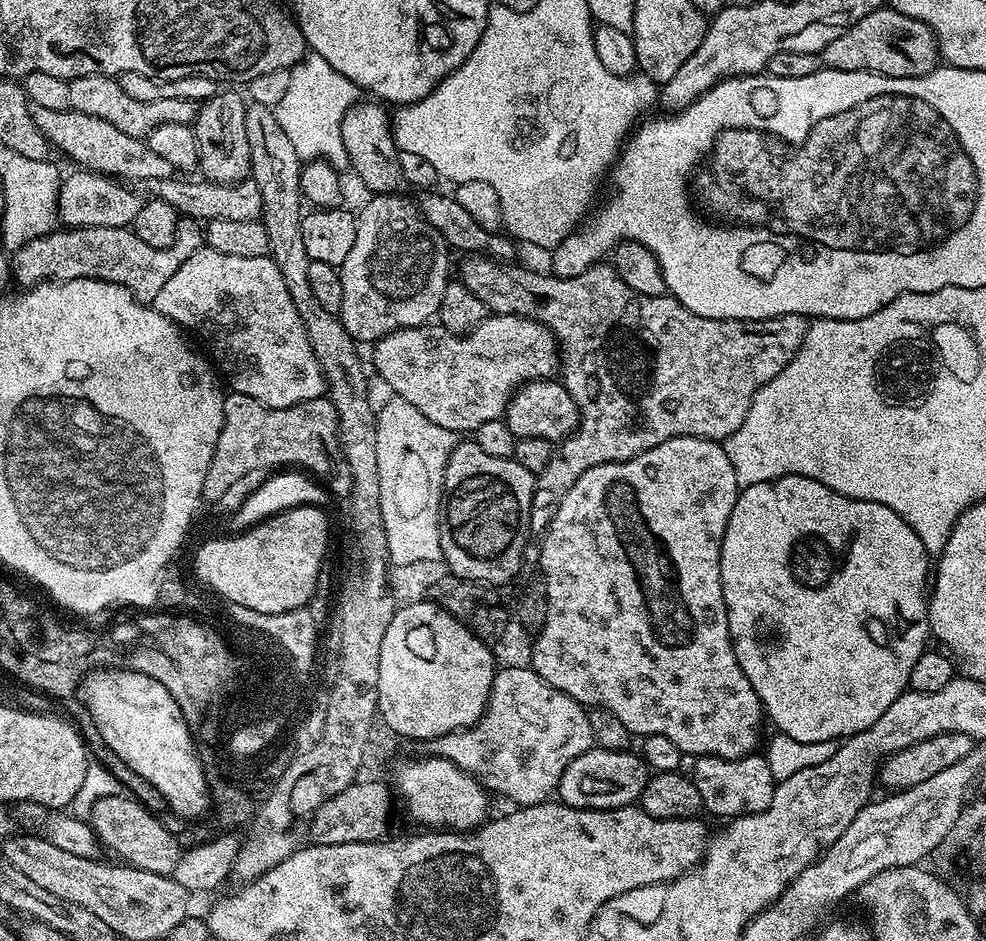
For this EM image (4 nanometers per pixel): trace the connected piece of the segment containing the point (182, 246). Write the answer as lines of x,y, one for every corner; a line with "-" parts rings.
181,216
178,222
178,230
174,234
174,242
170,246
155,248
142,242
138,234
134,234
131,227
119,228
118,226
90,226
89,228
68,228
67,230
53,230
47,236
34,238
25,245
11,253
12,276
21,285
21,289
27,290
45,282
59,282
73,280
74,278
94,278
102,282
112,282
123,288
128,288
135,300
142,304
151,305
154,298
158,298
162,286
166,286
168,279
178,271
178,266
190,258
199,248
205,247
204,228
201,221
191,220
188,216

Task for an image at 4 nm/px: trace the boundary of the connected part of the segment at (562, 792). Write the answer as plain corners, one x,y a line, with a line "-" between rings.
594,746
566,766
560,779
558,800
575,808
626,808
639,801
649,775
643,755
632,750

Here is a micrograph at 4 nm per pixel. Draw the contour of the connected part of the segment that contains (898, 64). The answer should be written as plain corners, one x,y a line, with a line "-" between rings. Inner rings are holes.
890,7
866,14
862,22
850,26
834,42
830,42
822,53
823,67
847,72
877,72
890,78
918,78
930,74
938,67
936,35
918,18
910,18

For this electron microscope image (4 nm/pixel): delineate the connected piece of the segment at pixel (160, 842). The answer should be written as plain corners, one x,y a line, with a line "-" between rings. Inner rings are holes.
131,795
115,796
114,798
102,798
102,802
98,802
94,806
90,817
90,827
101,842
105,849
108,848
113,852
117,861
130,864
134,868
142,870
150,870
154,874
162,874
163,876
171,874
178,866
178,858
182,851
182,844
176,841
176,836
159,820
160,816
143,806
139,800

